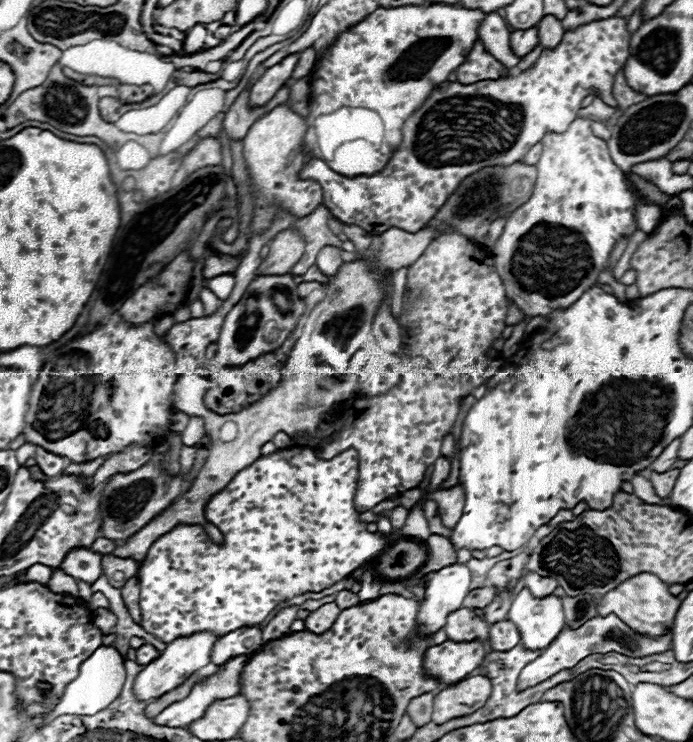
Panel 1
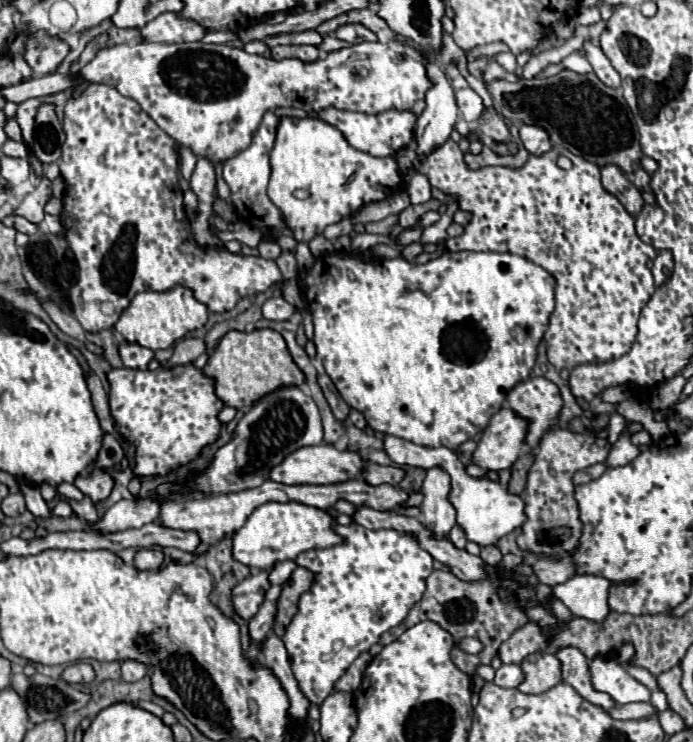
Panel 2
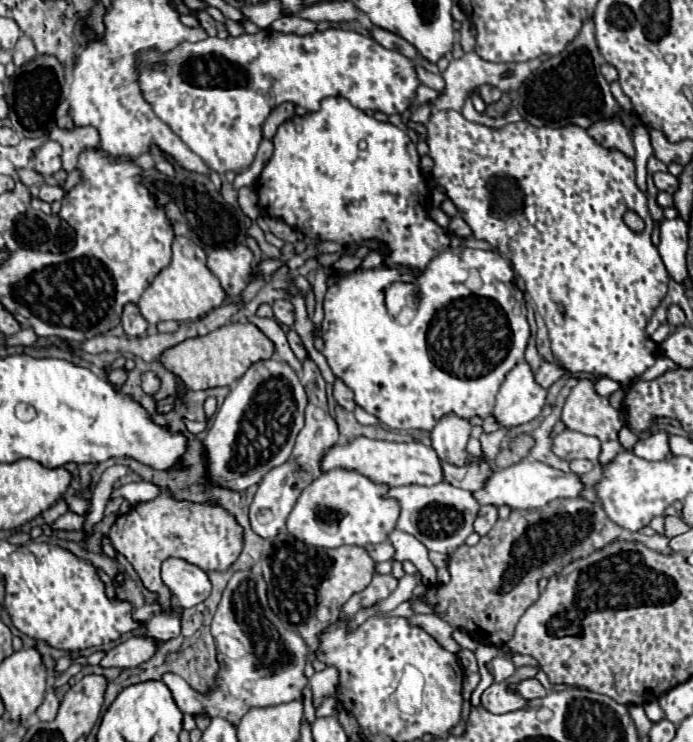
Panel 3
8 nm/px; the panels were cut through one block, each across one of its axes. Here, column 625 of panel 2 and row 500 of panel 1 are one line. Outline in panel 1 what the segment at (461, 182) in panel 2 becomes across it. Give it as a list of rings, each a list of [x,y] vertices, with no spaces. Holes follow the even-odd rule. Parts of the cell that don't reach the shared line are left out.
[[[282,448],[270,456],[262,456],[258,458],[256,462],[252,462],[250,466],[246,466],[244,470],[240,470],[226,488],[222,488],[218,494],[214,494],[208,504],[204,506],[204,518],[208,524],[214,524],[222,536],[224,536],[224,542],[222,544],[216,544],[208,532],[204,530],[202,524],[178,524],[174,526],[170,532],[166,532],[164,536],[160,536],[158,540],[152,542],[146,558],[142,560],[140,568],[138,568],[138,584],[140,584],[140,610],[142,610],[142,622],[140,626],[154,634],[158,640],[162,642],[172,642],[174,638],[178,636],[190,636],[192,632],[198,632],[198,630],[210,630],[218,636],[224,636],[236,628],[242,628],[242,626],[254,626],[254,624],[260,624],[280,602],[286,602],[294,596],[300,596],[300,594],[306,594],[306,592],[320,592],[320,590],[326,590],[330,588],[332,584],[344,580],[346,576],[350,576],[358,566],[370,562],[372,558],[380,556],[384,552],[384,548],[388,546],[388,540],[378,536],[378,534],[372,534],[366,530],[366,522],[360,522],[358,520],[358,510],[354,506],[354,494],[356,494],[356,486],[358,486],[358,452],[354,448],[350,450],[344,450],[340,452],[338,456],[334,456],[332,460],[322,460],[316,456],[316,452],[312,448]]]

